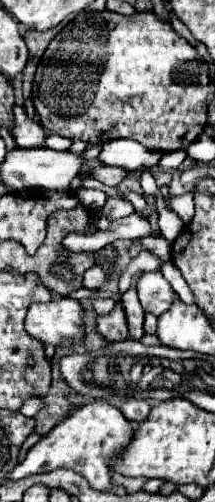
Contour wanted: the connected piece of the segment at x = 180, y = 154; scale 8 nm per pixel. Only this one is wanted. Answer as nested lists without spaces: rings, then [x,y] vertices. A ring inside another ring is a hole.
[[[185,150],[164,152],[159,163],[166,163],[166,169],[177,169],[187,157]]]

